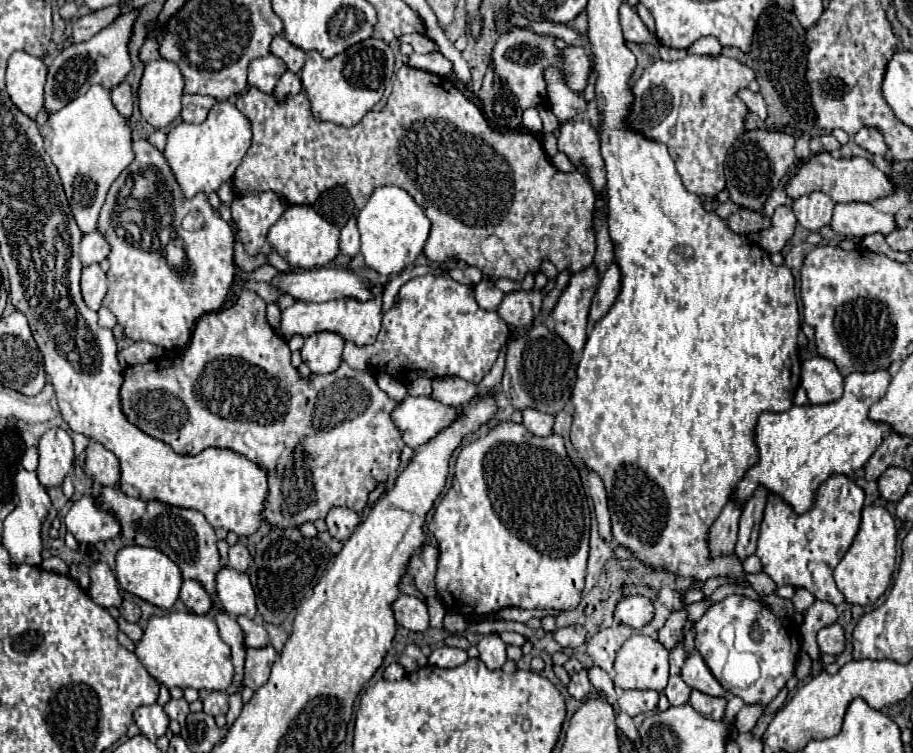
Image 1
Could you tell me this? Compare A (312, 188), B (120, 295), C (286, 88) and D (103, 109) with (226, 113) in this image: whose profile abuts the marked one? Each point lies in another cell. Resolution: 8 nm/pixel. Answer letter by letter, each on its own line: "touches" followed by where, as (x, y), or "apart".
A: touches (250, 131)
B: touches (177, 181)
C: apart
D: apart

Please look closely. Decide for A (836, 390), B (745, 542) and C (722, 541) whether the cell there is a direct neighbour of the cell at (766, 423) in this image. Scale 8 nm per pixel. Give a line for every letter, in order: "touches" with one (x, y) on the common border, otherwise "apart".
A: touches (835, 399)
B: touches (754, 491)
C: touches (736, 500)

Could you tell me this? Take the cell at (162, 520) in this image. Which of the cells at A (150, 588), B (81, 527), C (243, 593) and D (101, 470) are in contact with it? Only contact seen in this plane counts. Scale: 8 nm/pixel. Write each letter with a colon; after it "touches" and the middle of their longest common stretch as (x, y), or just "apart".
A: touches (160, 551)
B: touches (112, 513)
C: touches (215, 585)
D: touches (109, 486)

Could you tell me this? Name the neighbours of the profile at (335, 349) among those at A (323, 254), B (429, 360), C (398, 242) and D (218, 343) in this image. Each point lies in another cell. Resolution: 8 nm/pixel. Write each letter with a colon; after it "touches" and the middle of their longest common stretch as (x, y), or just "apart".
A: apart
B: touches (342, 350)
C: apart
D: touches (328, 373)

